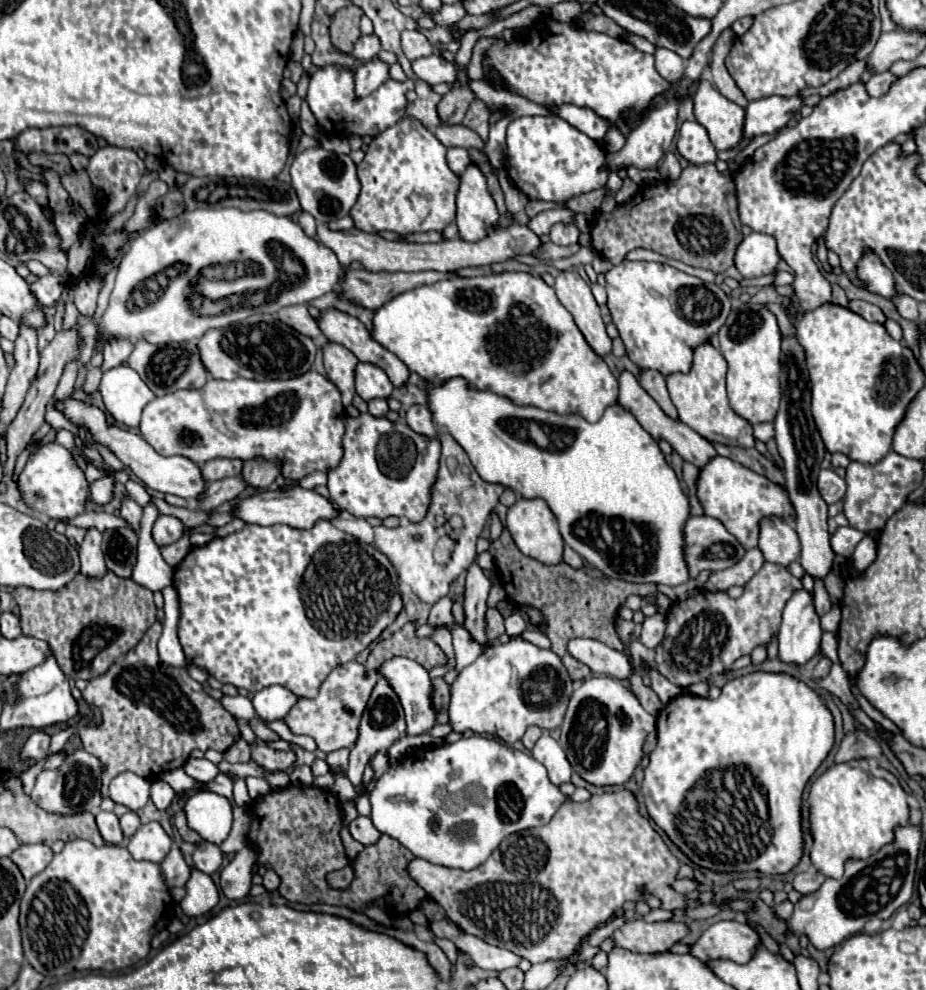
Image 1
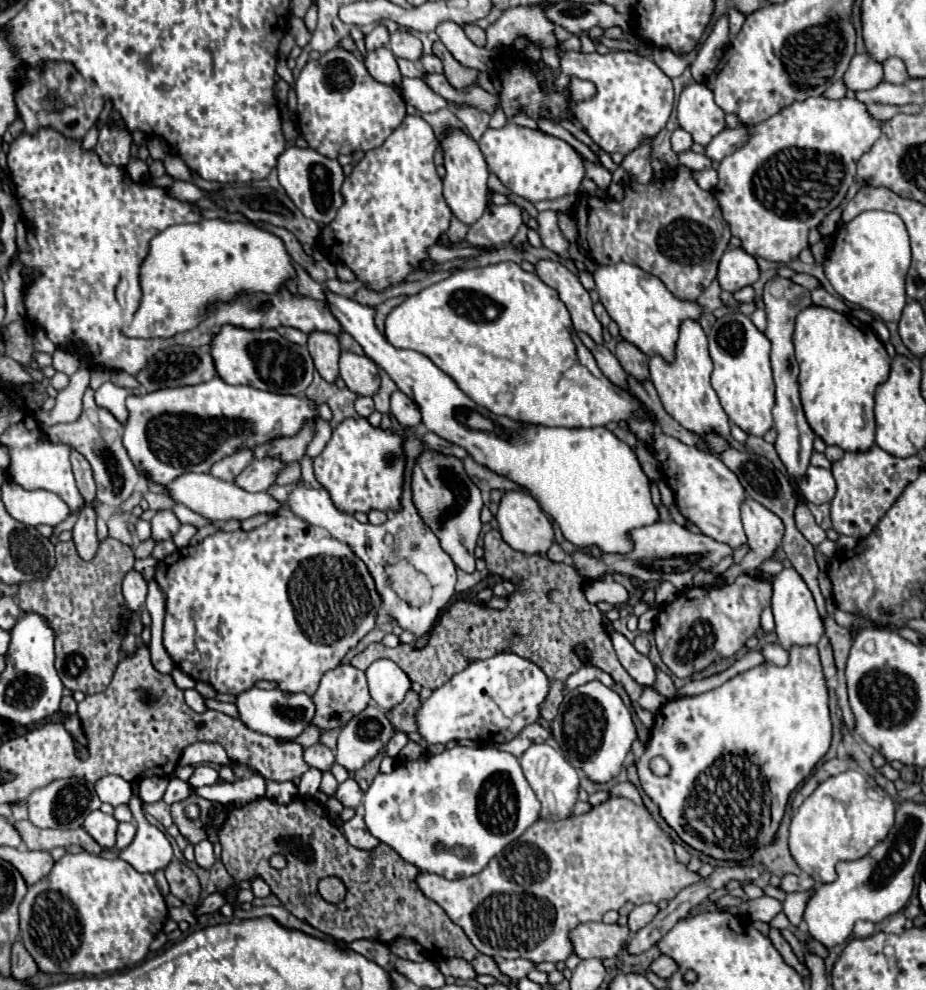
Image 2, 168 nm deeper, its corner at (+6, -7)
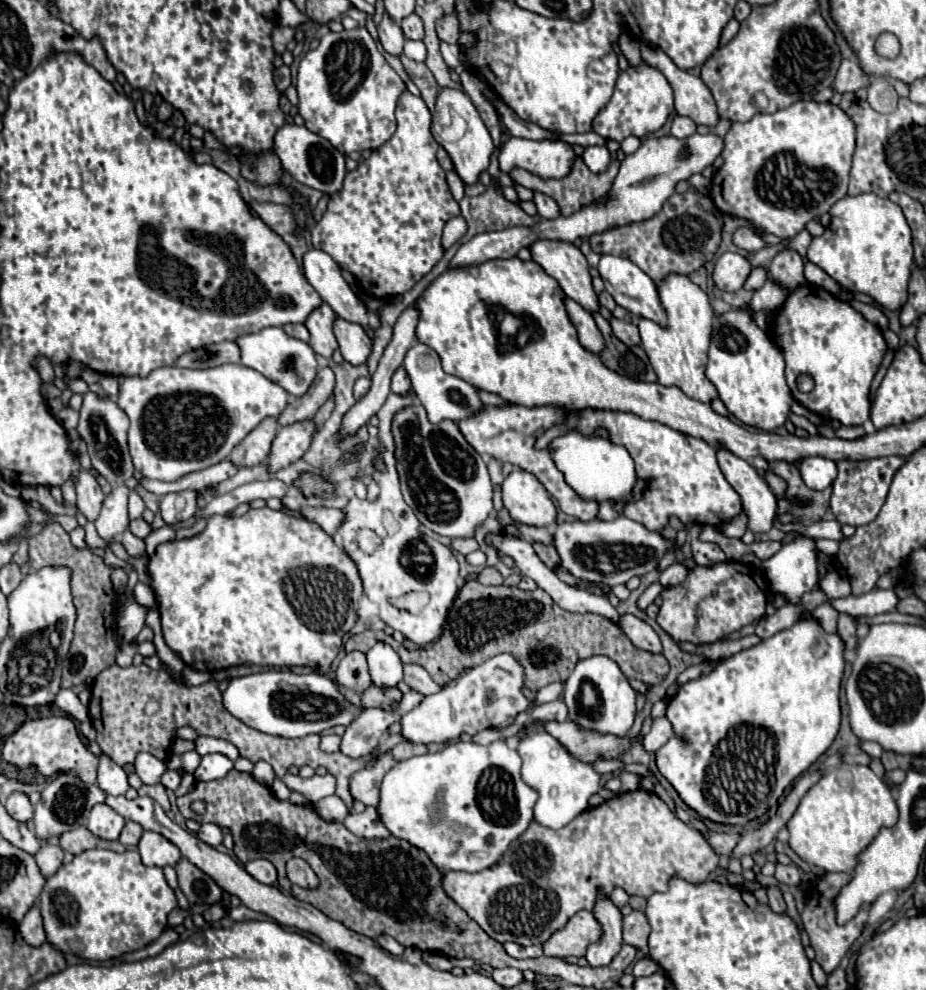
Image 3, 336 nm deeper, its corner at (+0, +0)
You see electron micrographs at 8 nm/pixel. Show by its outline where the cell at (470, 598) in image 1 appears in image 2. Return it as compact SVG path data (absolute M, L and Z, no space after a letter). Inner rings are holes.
M424 451L412 473L412 491L414 491L414 503L422 519L438 535L442 549L452 557L458 569L462 569L464 573L474 573L476 571L474 547L478 533L482 529L480 523L482 497L480 489L464 473L462 461L434 451Z

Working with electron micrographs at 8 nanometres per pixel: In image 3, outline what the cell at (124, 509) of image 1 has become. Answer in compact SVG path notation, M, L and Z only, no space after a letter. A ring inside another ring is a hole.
M94 392L84 394L84 404L80 408L80 422L76 428L82 440L88 444L88 454L92 466L106 478L114 482L124 482L126 478L134 476L132 458L126 446L126 432L128 432L128 416L118 408L118 404L110 398L100 398Z

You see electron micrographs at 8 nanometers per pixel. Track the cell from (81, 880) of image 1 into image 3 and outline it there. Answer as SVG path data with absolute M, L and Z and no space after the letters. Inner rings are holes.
M86 850L74 856L70 864L64 864L52 878L46 880L40 894L40 912L44 918L46 938L64 954L74 954L86 960L112 960L126 952L140 950L154 942L166 928L168 914L176 908L176 896L166 884L162 868L144 866L138 850L126 850L122 854L112 850Z

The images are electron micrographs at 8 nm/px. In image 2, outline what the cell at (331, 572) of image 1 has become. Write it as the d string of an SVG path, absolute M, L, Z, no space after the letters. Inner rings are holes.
M278 515L264 523L258 529L252 531L232 531L232 533L216 533L206 537L198 545L188 545L178 549L176 553L168 555L156 565L156 583L160 585L162 593L166 595L166 621L164 621L164 647L178 669L188 673L192 679L208 681L218 693L244 693L246 689L252 689L258 681L276 681L278 689L286 693L306 693L314 695L318 689L318 683L322 675L334 667L340 665L344 655L356 647L374 627L378 609L382 607L382 597L378 597L378 591L374 589L374 579L370 577L370 571L366 569L366 563L342 541L334 537L322 537L316 539L314 527L308 525L304 519L296 515Z

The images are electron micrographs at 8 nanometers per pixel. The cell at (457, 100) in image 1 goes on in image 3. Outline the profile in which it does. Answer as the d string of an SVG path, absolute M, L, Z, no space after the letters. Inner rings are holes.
M444 14L442 18L436 20L436 32L438 38L448 42L448 44L456 44L460 38L460 28L458 28L458 18L456 14Z

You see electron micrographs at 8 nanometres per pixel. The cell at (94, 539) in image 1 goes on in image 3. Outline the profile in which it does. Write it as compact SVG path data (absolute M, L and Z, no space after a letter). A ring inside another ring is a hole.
M80 468L78 476L76 476L76 494L78 494L76 506L90 522L94 522L98 518L100 506L104 500L104 492L100 490L98 476L100 474L94 468L90 468L90 470Z

